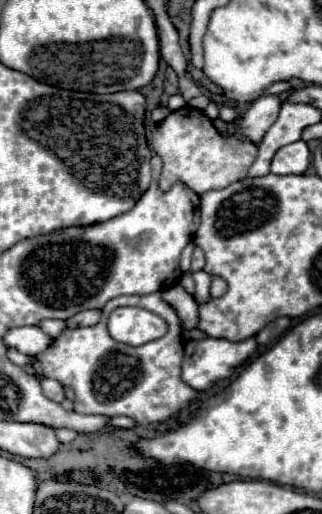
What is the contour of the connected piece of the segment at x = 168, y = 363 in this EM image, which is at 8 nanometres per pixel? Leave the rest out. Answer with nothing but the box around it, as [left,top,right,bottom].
[35,293,195,425]

